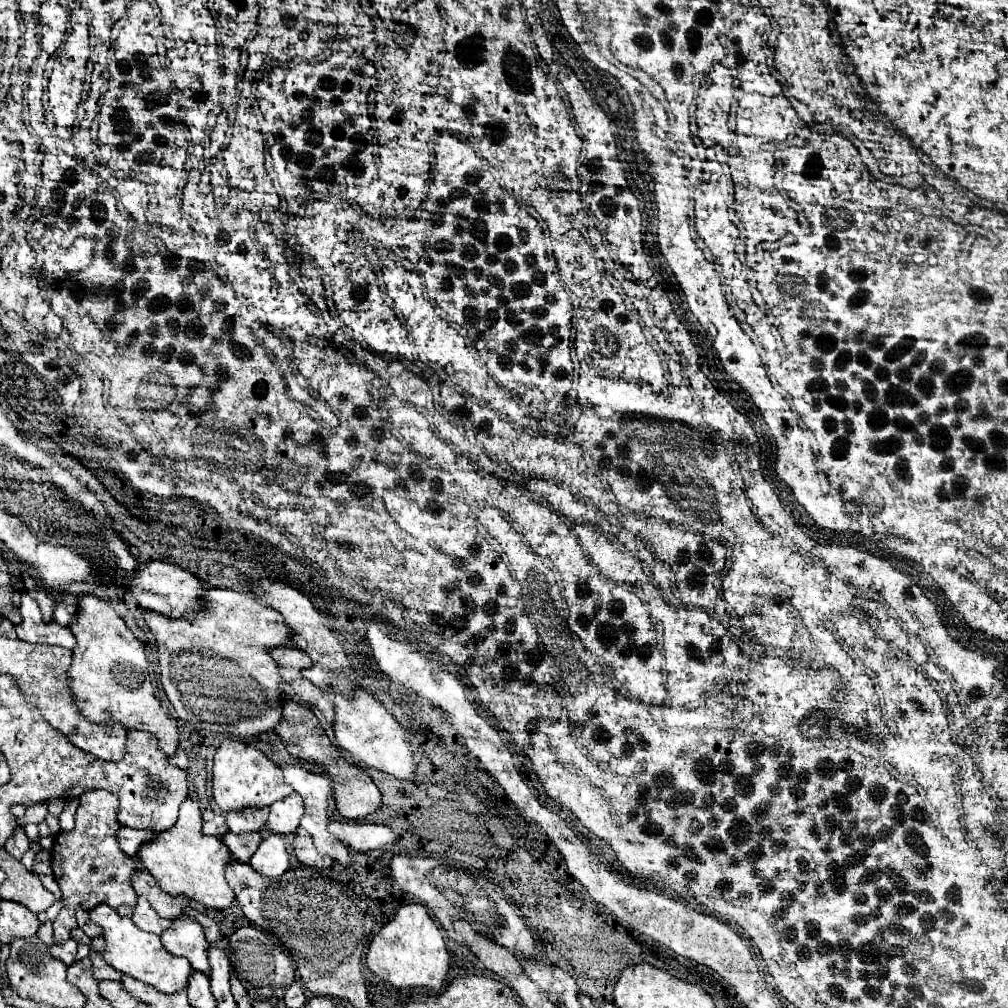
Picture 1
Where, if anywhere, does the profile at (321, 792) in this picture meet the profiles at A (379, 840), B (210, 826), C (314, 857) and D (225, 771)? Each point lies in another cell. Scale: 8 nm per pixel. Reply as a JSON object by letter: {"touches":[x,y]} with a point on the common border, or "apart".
{"A":{"touches":[333,834]},"B":"apart","C":{"touches":[313,841]},"D":{"touches":[285,781]}}

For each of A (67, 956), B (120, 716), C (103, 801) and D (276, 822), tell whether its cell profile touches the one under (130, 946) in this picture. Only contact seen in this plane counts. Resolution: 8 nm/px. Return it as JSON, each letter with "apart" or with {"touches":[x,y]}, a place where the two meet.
{"A":"apart","B":"apart","C":{"touches":[100,904]},"D":"apart"}

